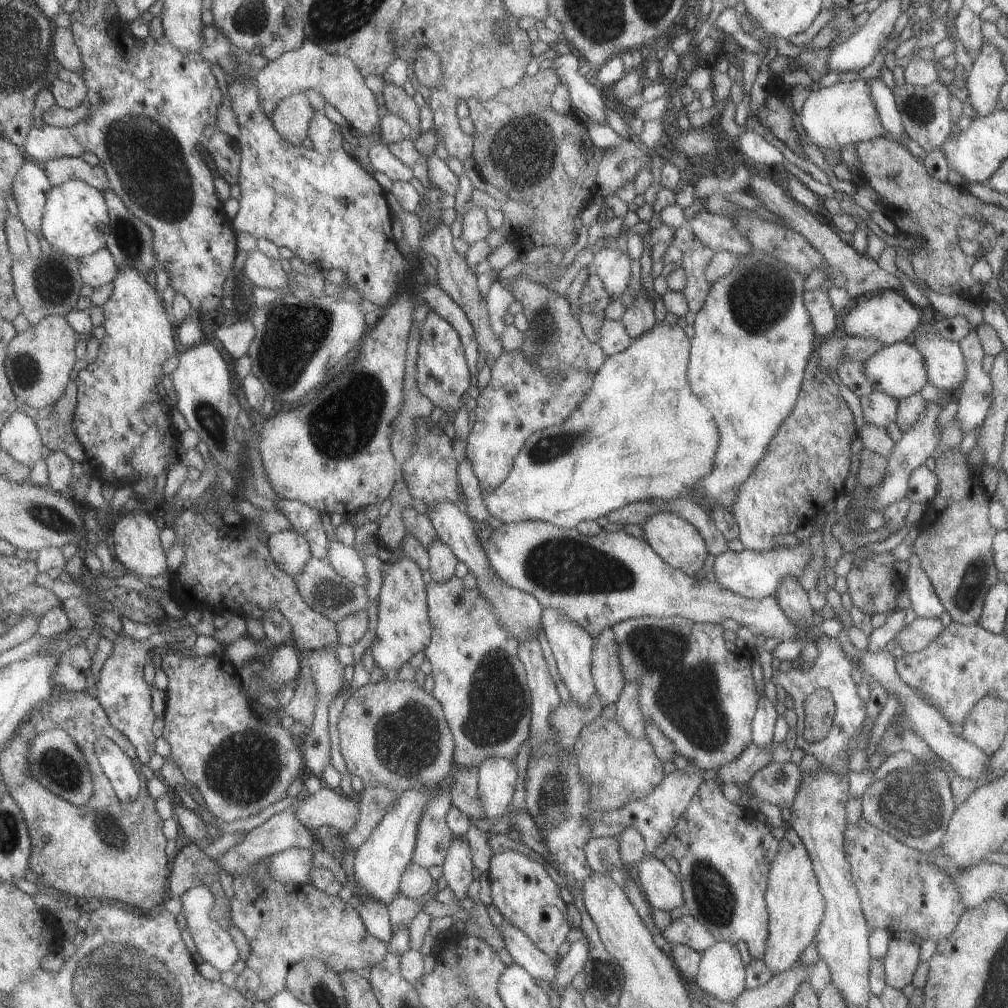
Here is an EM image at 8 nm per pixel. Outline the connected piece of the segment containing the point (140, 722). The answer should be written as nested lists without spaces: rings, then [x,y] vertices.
[[[119,632],[118,638],[113,642],[111,656],[104,662],[96,677],[96,697],[98,701],[107,711],[111,724],[128,738],[136,749],[141,764],[146,766],[147,762],[155,754],[156,738],[155,734],[153,734],[153,724],[155,724],[157,716],[155,716],[155,712],[151,708],[151,702],[153,702],[152,686],[145,682],[143,670],[145,670],[145,664],[149,662],[147,654],[154,647],[164,647],[168,651],[189,652],[189,649],[183,649],[181,642],[177,642],[177,640],[172,645],[162,632],[152,634],[149,638],[140,641],[124,638]]]

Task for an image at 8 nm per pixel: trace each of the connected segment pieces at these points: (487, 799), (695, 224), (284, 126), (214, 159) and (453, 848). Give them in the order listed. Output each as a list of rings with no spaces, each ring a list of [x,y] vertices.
[[[491,757],[478,768],[480,774],[479,794],[484,802],[482,818],[501,818],[507,812],[519,770],[515,762],[503,757]]]
[[[701,208],[688,220],[687,226],[695,240],[713,252],[727,251],[736,256],[751,250],[747,239],[735,230],[732,218],[727,215]]]
[[[304,92],[295,93],[277,105],[270,116],[279,134],[292,145],[301,145],[310,138],[309,129],[316,117],[315,108]]]
[[[215,130],[209,140],[203,140],[203,148],[209,152],[210,164],[213,163],[215,165],[221,177],[230,186],[239,184],[240,166],[242,163],[239,139]]]
[[[456,840],[449,847],[447,858],[444,860],[443,872],[447,880],[447,886],[454,893],[455,903],[467,898],[469,886],[473,884],[473,860],[471,860],[471,848],[466,840]]]

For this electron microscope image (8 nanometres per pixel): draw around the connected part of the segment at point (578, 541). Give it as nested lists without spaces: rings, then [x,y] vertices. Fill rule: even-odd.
[[[519,521],[503,523],[497,527],[482,547],[492,570],[501,580],[513,588],[534,594],[545,608],[559,609],[566,617],[587,629],[593,639],[597,638],[599,632],[633,617],[680,616],[696,623],[720,623],[725,618],[731,618],[741,627],[746,626],[753,635],[773,637],[779,641],[805,640],[804,635],[811,628],[794,625],[773,595],[759,600],[748,599],[722,589],[717,583],[709,582],[702,576],[687,576],[663,562],[653,552],[645,537],[635,538],[623,530],[605,532],[601,528],[594,536],[584,536],[577,528],[568,529],[543,521]]]

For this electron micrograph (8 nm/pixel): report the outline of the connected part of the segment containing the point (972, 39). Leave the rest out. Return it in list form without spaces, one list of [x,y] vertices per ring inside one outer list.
[[[962,6],[952,20],[954,29],[963,48],[972,59],[978,53],[979,47],[983,42],[980,33],[979,15],[973,13],[968,7]]]

